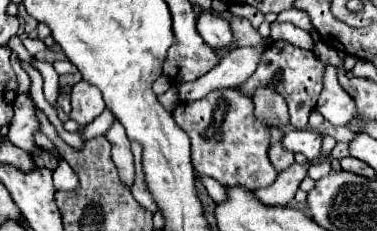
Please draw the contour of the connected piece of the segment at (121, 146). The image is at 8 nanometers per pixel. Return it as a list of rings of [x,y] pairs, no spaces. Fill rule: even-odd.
[[[114,121],[110,125],[110,129],[106,131],[104,135],[110,145],[112,145],[112,159],[118,167],[118,173],[120,173],[120,179],[126,183],[126,185],[132,185],[132,179],[134,179],[134,165],[132,165],[132,153],[130,153],[130,141],[122,129],[122,123],[120,121]]]

